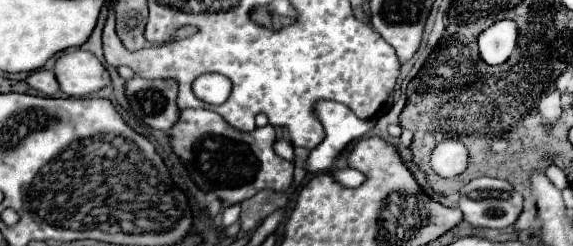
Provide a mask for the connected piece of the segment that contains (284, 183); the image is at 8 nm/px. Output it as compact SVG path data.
M181 109L179 121L169 131L169 143L173 153L189 171L193 183L201 191L215 191L217 197L227 205L251 199L261 189L287 191L293 183L295 167L291 161L275 155L275 129L271 125L259 127L253 133L243 133L225 123L215 111Z

